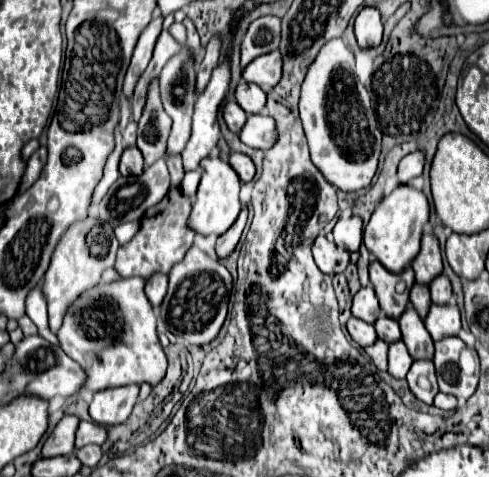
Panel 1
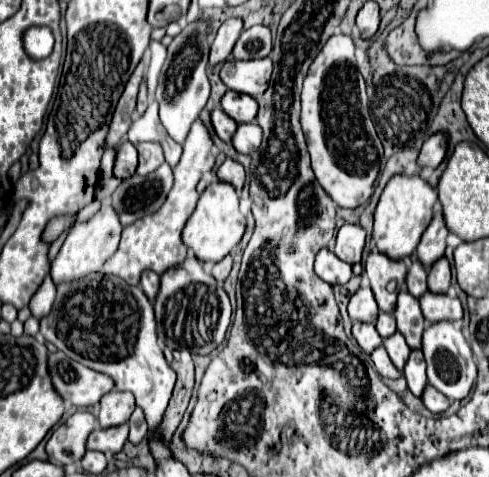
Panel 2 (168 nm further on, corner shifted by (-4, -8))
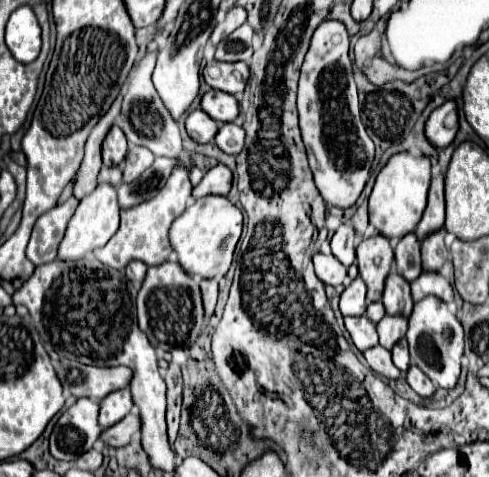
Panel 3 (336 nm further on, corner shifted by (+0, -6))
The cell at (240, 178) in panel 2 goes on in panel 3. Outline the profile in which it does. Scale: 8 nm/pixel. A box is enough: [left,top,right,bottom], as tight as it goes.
[192,164,232,198]

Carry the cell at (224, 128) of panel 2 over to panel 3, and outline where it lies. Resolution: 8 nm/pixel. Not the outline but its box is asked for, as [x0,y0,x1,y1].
[186,108,218,144]

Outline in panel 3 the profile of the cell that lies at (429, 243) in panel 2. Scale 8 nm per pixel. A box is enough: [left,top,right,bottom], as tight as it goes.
[414,174,444,240]

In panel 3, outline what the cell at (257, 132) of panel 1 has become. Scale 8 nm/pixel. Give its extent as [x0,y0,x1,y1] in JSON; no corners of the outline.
[214,122,244,156]

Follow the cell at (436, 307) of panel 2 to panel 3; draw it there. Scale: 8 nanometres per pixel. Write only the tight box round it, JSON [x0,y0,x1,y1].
[410,270,454,302]

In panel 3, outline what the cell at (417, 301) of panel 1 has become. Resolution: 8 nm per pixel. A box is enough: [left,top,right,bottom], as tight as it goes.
[394,234,422,282]

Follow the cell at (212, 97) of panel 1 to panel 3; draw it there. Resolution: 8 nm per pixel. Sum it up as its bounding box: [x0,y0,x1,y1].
[92,166,192,270]

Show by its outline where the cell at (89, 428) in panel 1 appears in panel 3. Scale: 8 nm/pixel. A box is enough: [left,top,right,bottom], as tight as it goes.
[100,408,142,448]

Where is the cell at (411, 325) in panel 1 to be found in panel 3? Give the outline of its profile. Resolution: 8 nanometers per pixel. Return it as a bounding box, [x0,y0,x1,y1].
[382,270,414,316]

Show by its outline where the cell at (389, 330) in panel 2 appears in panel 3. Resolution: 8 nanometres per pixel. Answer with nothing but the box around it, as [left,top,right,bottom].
[366,302,384,324]

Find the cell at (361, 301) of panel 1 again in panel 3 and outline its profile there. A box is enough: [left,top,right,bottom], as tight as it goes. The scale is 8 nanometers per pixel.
[340,278,366,316]

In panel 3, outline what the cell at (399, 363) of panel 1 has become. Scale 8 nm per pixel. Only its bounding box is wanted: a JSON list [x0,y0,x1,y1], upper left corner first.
[378,316,408,350]

